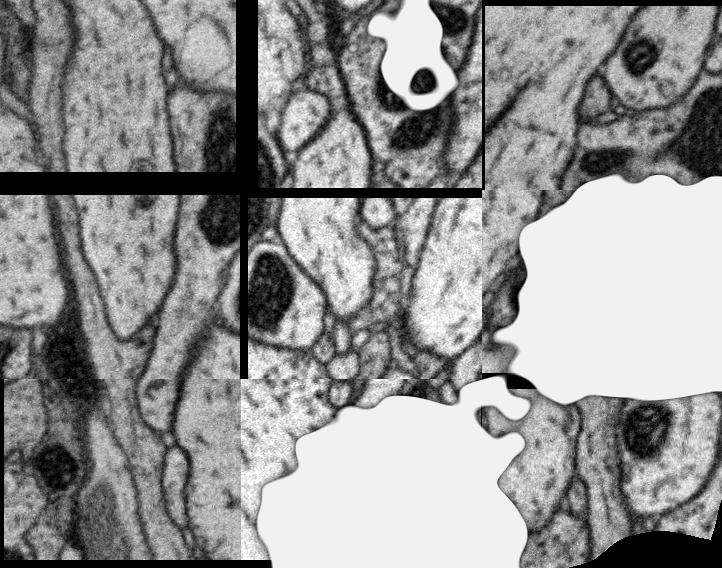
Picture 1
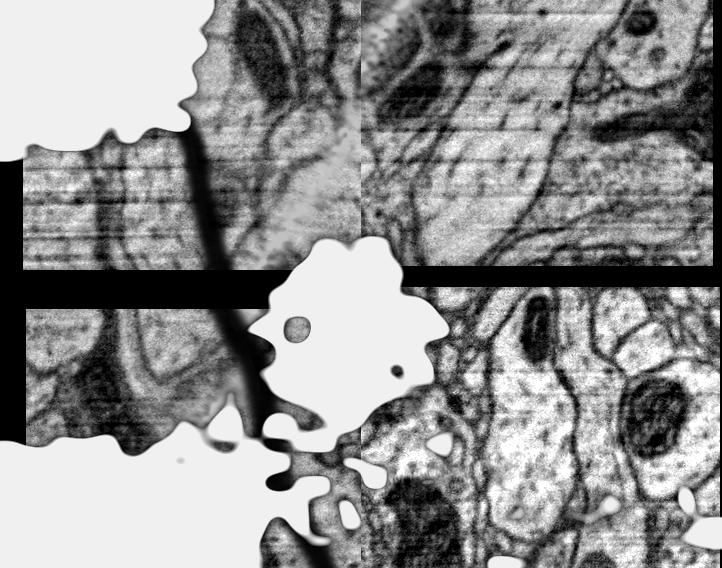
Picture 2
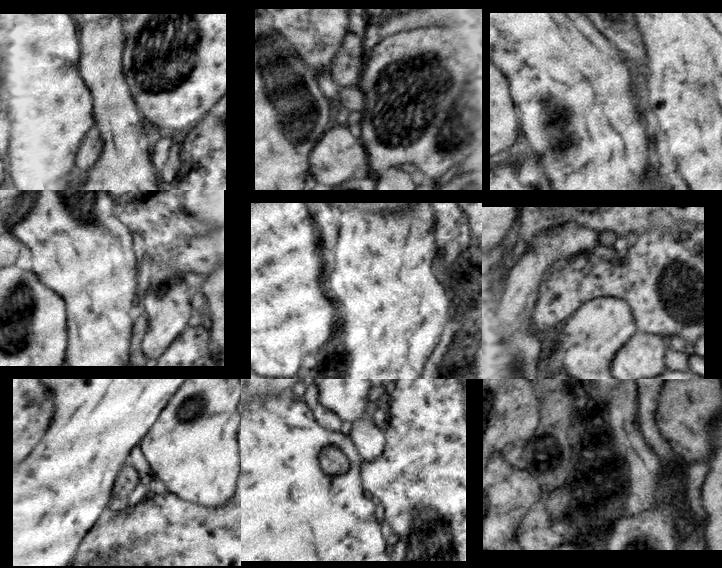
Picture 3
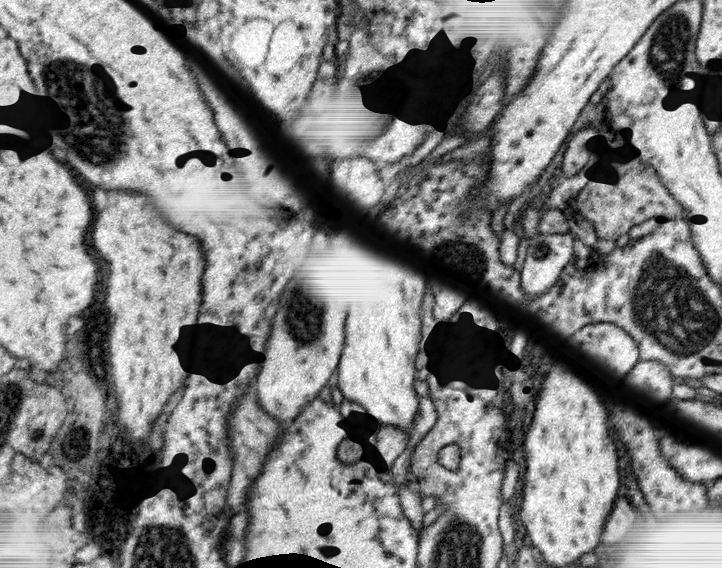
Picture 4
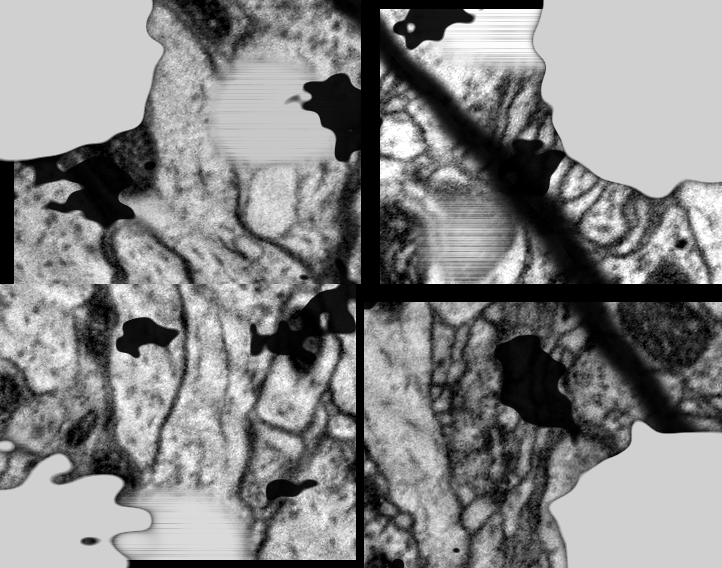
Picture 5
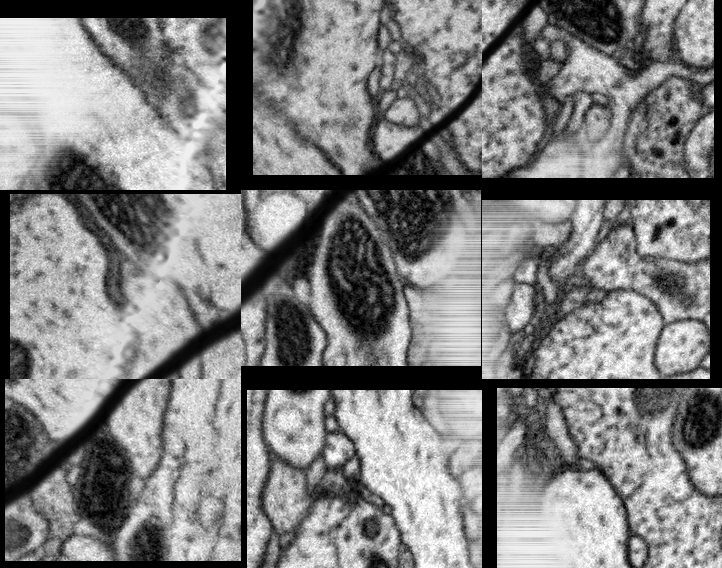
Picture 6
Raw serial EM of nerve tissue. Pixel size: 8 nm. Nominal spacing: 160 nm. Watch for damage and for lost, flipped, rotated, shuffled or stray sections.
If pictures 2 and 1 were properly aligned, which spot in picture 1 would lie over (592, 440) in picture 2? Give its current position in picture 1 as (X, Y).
(595, 455)

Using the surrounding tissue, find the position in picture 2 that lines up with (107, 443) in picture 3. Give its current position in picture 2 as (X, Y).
(570, 51)

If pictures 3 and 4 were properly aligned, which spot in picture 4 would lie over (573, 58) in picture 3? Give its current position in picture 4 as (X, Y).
(90, 25)

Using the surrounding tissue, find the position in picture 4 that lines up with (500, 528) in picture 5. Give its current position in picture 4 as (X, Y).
(493, 509)

